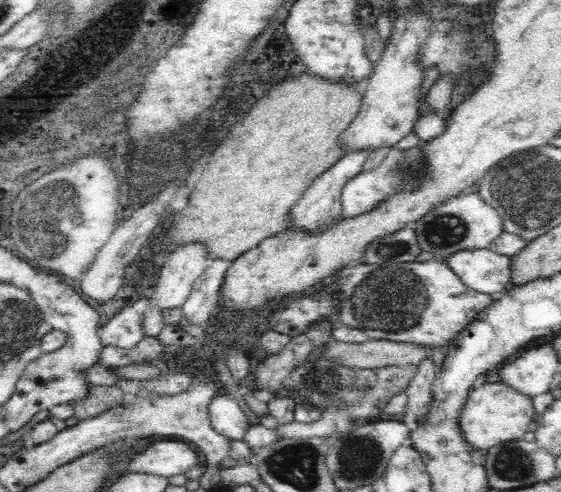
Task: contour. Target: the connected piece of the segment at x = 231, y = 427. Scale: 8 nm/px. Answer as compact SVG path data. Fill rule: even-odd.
M218 393L208 410L213 428L230 440L241 440L251 423L238 402Z

